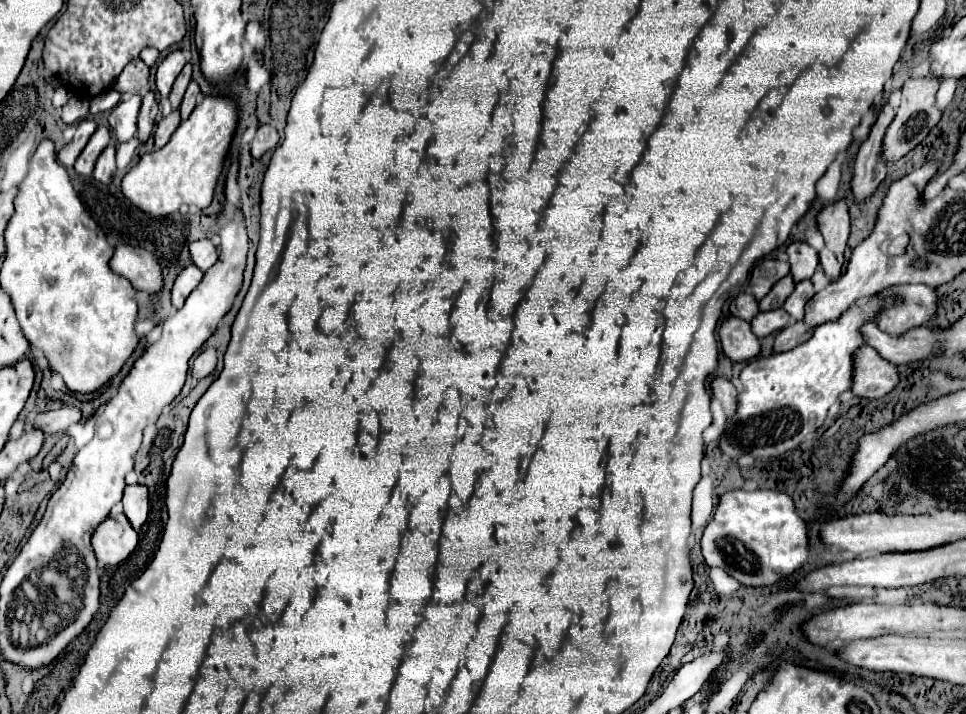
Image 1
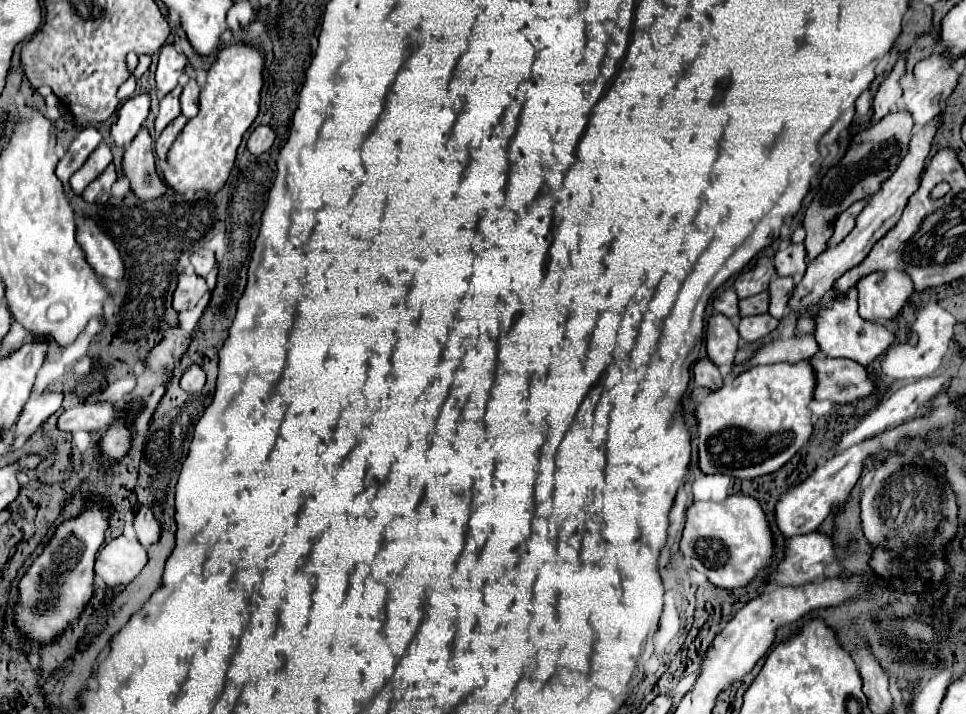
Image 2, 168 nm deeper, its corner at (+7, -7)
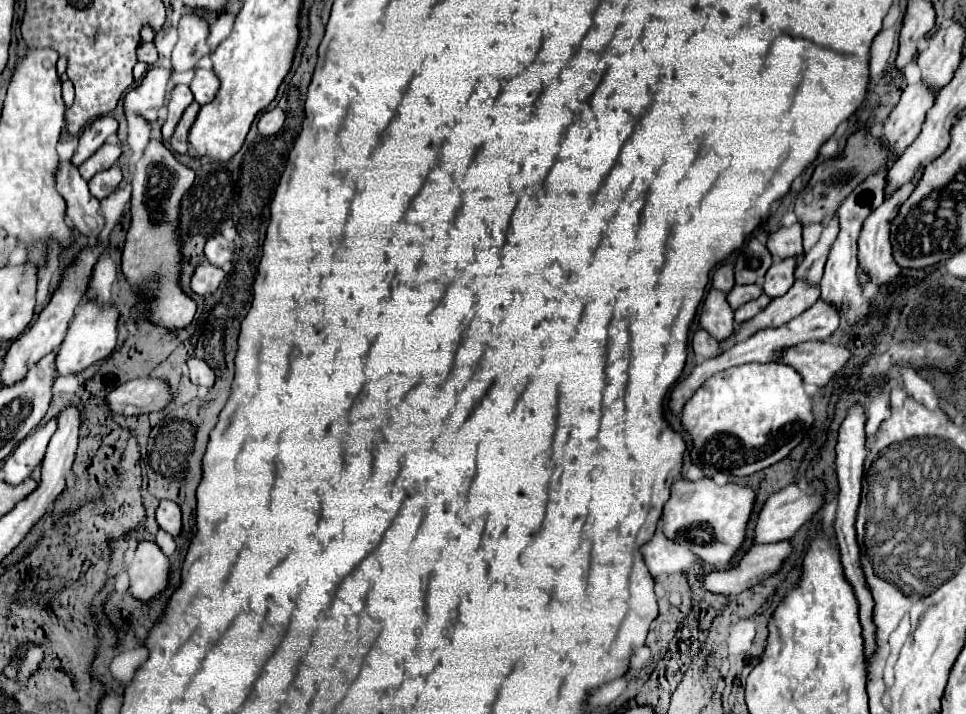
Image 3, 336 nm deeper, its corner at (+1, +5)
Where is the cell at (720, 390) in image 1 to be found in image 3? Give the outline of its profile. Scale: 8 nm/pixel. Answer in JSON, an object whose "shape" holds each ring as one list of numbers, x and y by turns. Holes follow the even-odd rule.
{"shape":[[697,330,693,334,693,342,691,342,693,350,695,350,695,356,701,358,701,360,709,360,709,358,715,358,717,354,721,354,721,344,711,336,707,334,705,330]]}

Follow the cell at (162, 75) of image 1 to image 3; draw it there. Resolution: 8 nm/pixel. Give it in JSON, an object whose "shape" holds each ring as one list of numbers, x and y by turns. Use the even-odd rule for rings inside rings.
{"shape":[[185,14,179,20,177,32,179,32,179,40,171,54,173,72,187,72,193,70,197,60,209,52,207,46,209,26,201,16]]}

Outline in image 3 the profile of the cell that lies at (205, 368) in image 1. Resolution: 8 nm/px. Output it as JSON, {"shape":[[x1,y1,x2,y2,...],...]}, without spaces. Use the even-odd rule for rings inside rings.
{"shape":[[191,358,191,360,187,362,187,366,189,366,189,378,191,378,193,384,197,384,197,386,207,386,207,388,213,386,213,382,215,382,215,372,213,372,203,360]]}

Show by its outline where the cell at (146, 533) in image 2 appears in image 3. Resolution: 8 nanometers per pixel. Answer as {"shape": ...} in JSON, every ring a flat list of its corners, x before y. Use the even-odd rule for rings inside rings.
{"shape":[[161,500,155,514,157,514,157,524,171,536,177,536,181,532,181,510,175,502]]}

